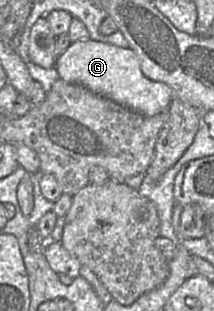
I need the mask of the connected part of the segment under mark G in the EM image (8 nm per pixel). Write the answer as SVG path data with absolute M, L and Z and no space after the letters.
M90 38L72 42L57 58L55 68L64 81L82 85L95 94L145 116L154 116L167 110L175 97L170 86L150 80L143 74L138 56L131 48L122 48Z

